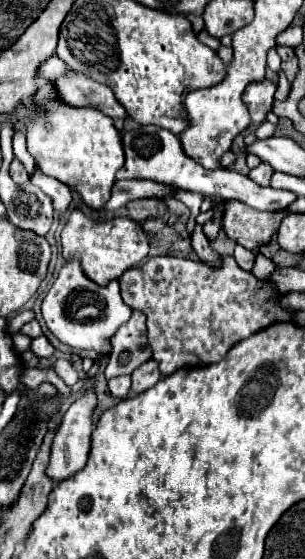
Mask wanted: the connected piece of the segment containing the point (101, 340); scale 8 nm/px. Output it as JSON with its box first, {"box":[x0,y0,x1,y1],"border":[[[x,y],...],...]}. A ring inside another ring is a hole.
{"box":[41,261,133,353],"border":[[[67,261],[63,265],[57,281],[43,299],[41,311],[47,327],[59,341],[79,351],[93,349],[97,353],[111,351],[109,337],[133,315],[133,309],[129,309],[129,305],[125,305],[125,301],[121,299],[119,285],[95,285],[95,281],[89,281],[89,277],[81,273],[79,261]]]}

